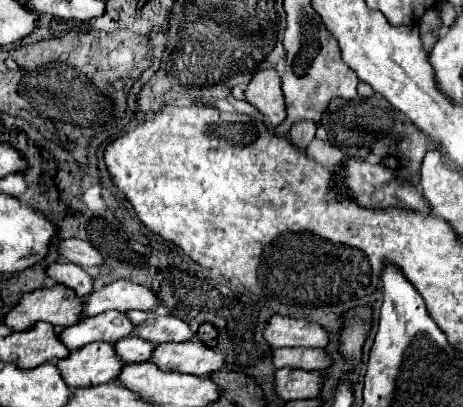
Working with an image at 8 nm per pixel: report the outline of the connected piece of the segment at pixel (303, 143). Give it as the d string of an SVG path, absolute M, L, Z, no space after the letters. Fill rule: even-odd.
M297 122L297 124L293 124L289 138L299 150L305 150L309 146L309 142L315 138L315 124L313 122Z

